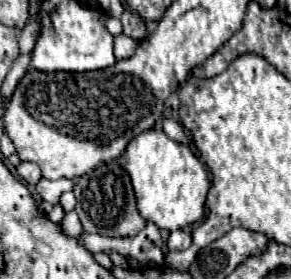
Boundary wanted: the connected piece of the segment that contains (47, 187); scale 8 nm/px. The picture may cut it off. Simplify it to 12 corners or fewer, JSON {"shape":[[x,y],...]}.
{"shape":[[73,180],[37,182],[37,194],[43,200],[57,204],[63,192],[73,188]]}

